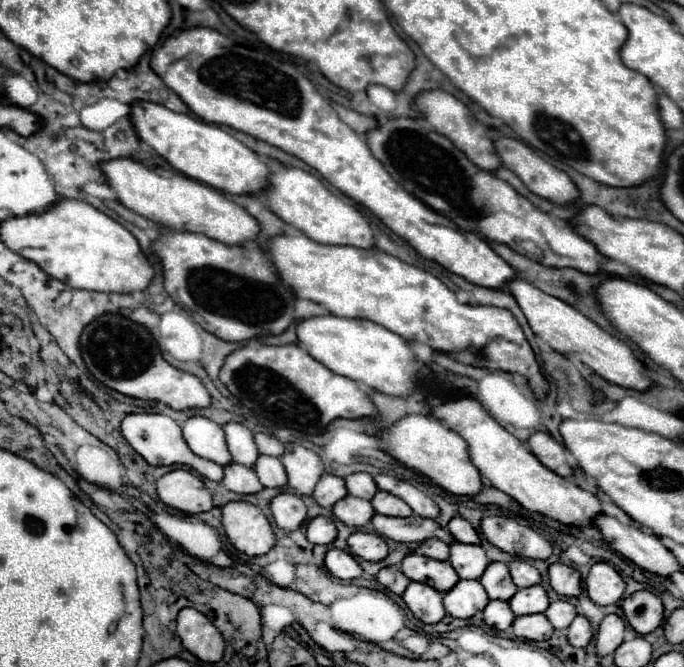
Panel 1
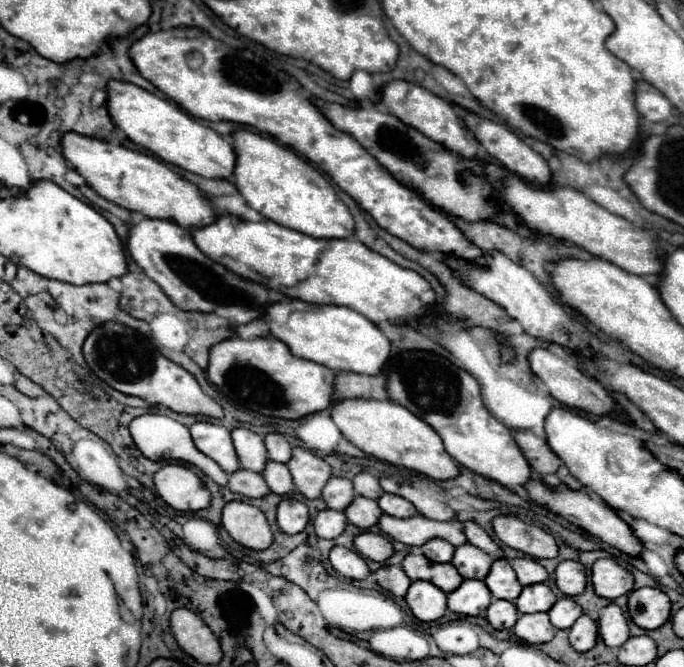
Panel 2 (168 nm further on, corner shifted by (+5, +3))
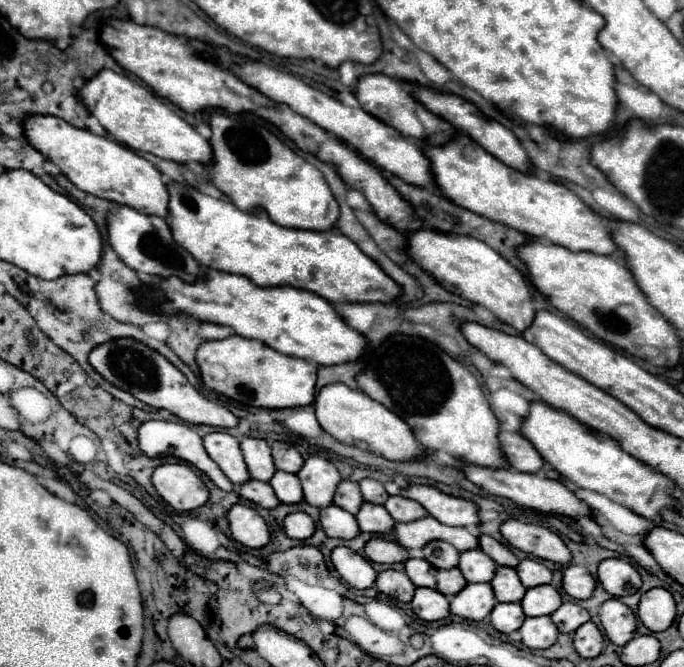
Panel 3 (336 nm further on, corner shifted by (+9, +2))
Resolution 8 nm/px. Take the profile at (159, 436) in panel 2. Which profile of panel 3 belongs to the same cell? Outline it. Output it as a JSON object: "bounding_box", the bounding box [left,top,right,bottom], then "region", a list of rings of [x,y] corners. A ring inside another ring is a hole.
{"bounding_box":[139,420,233,492],"region":[[[147,420],[141,424],[139,428],[139,448],[145,456],[149,458],[157,458],[157,456],[175,456],[179,460],[185,460],[189,464],[193,464],[195,468],[199,468],[203,474],[207,474],[215,486],[219,486],[225,492],[233,490],[233,484],[229,482],[229,478],[221,472],[221,468],[207,456],[201,436],[197,432],[193,432],[189,426],[183,424],[175,424],[175,422],[165,422],[165,420]]]}

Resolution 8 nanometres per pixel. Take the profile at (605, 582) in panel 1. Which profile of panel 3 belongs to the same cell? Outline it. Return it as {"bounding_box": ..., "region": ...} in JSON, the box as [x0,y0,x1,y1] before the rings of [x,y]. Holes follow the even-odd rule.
{"bounding_box":[597,558,641,598],"region":[[[609,558],[599,564],[597,578],[605,592],[609,592],[613,598],[621,598],[627,594],[635,594],[641,588],[641,576],[639,572],[621,558]]]}

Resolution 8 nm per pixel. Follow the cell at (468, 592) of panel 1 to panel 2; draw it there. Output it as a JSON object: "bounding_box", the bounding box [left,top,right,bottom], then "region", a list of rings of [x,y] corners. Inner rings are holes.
{"bounding_box":[447,579,493,617],"region":[[[477,579],[463,581],[461,587],[457,587],[447,595],[447,607],[455,613],[469,615],[469,617],[475,617],[487,611],[491,601],[493,597],[489,595],[489,589],[485,587],[483,581],[477,581]]]}

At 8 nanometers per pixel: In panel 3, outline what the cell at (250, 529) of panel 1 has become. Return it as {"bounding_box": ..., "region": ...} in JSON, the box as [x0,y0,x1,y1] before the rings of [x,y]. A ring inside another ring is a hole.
{"bounding_box":[227,504,269,548],"region":[[[233,504],[227,512],[231,536],[247,548],[263,548],[269,542],[269,530],[257,510],[245,504]]]}

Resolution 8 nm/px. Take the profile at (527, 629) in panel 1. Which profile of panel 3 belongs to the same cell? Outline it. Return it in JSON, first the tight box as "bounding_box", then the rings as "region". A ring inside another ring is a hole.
{"bounding_box":[519,616,559,650],"region":[[[535,616],[535,618],[525,618],[523,626],[519,628],[519,634],[521,634],[521,642],[527,648],[541,650],[541,648],[549,648],[557,640],[559,630],[551,622],[551,616]]]}

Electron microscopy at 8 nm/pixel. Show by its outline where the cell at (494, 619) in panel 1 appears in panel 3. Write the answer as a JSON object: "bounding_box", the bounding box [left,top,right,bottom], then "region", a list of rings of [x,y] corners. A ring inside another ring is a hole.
{"bounding_box":[491,604,525,634],"region":[[[495,604],[491,612],[491,624],[495,630],[509,634],[517,630],[525,620],[525,614],[519,604]]]}

